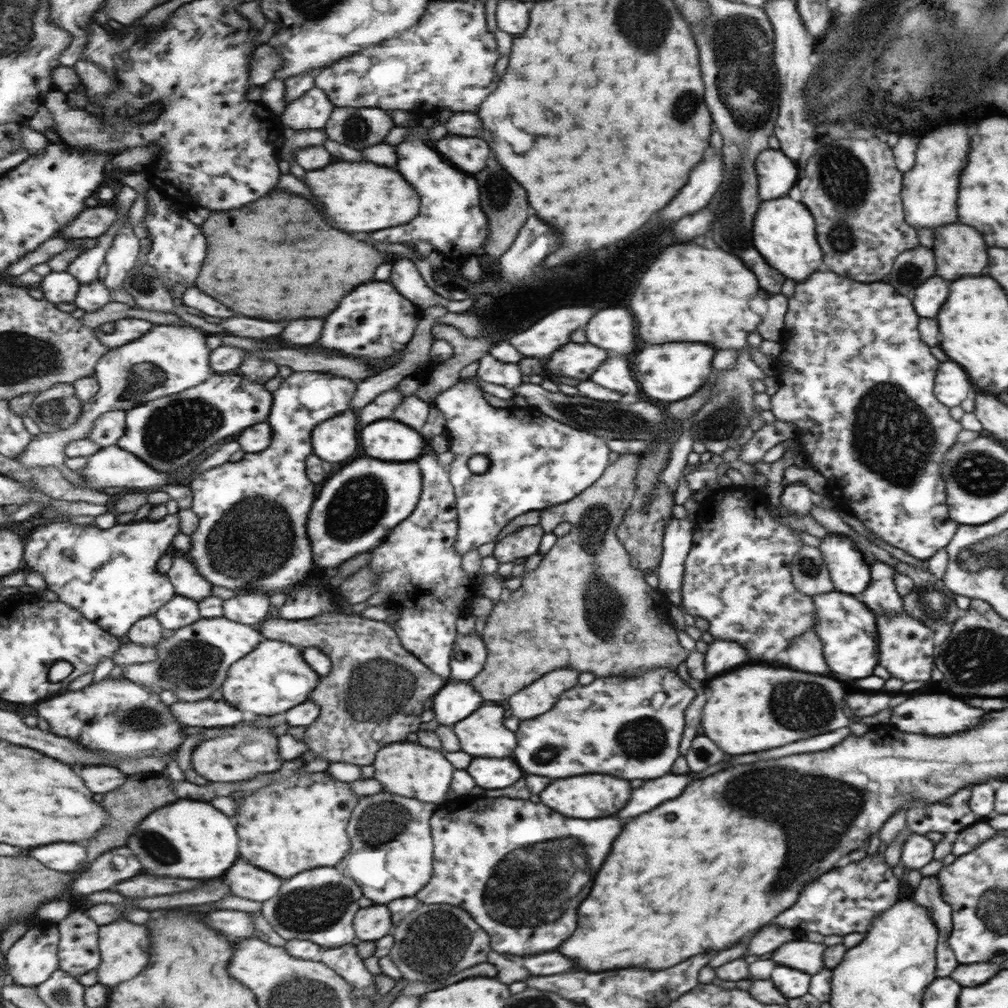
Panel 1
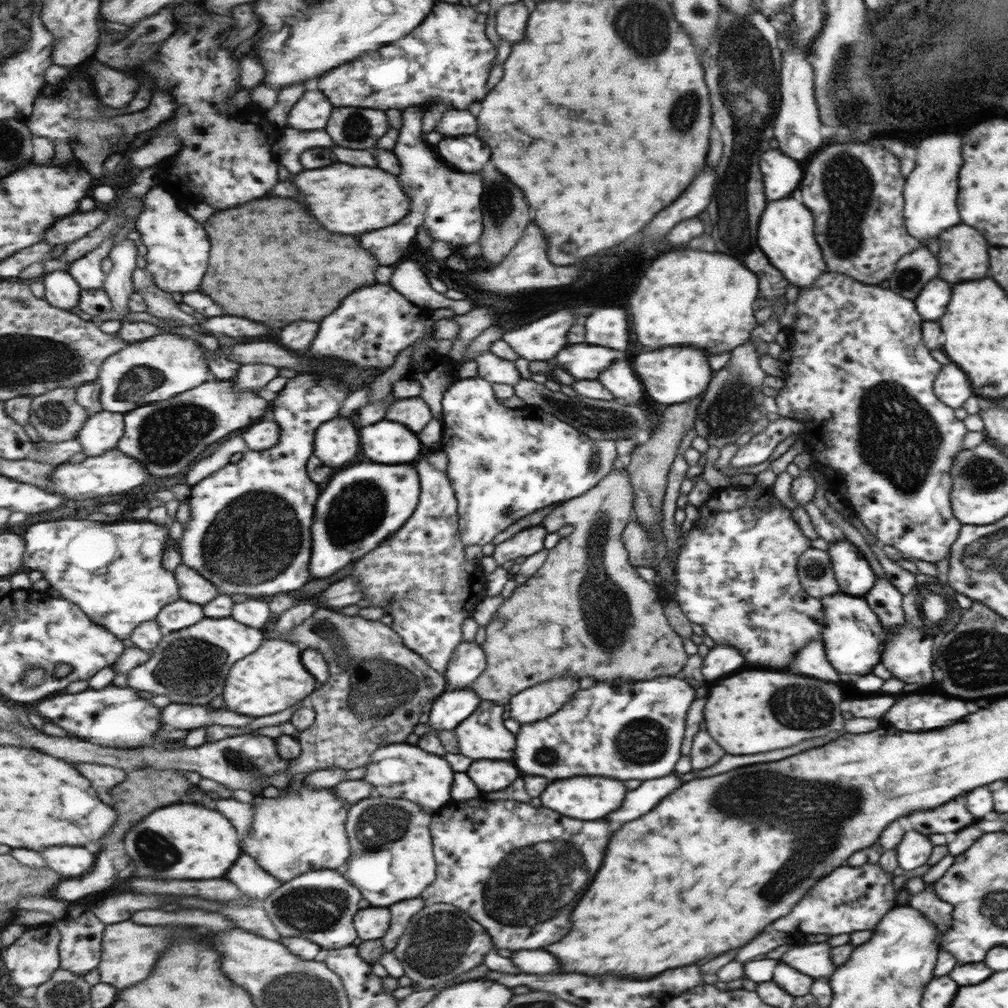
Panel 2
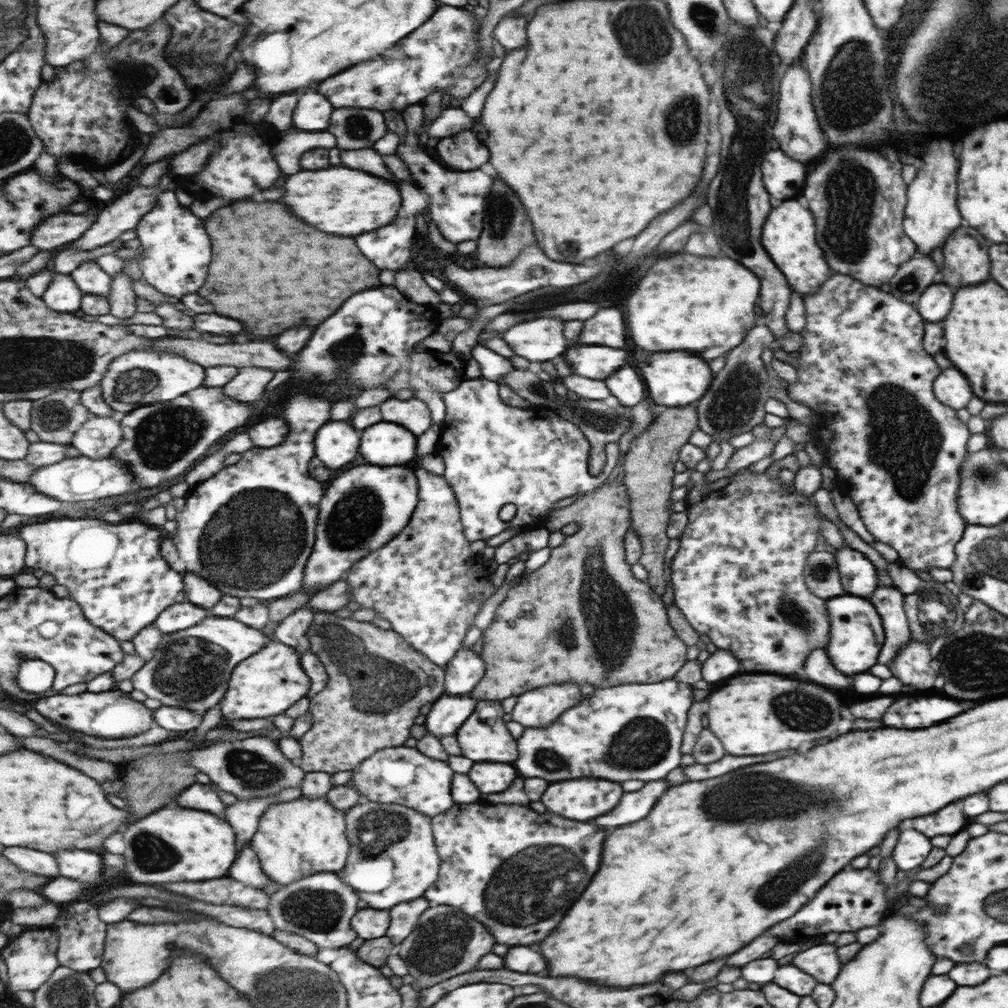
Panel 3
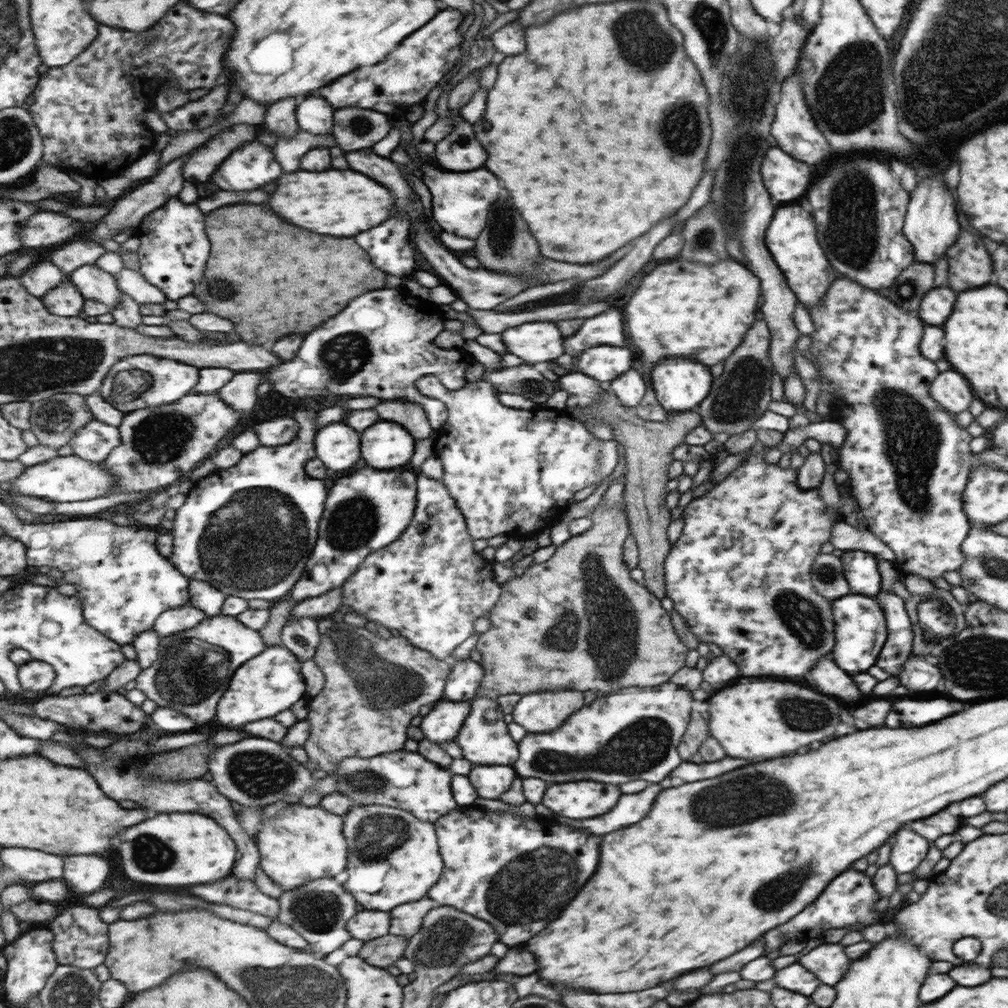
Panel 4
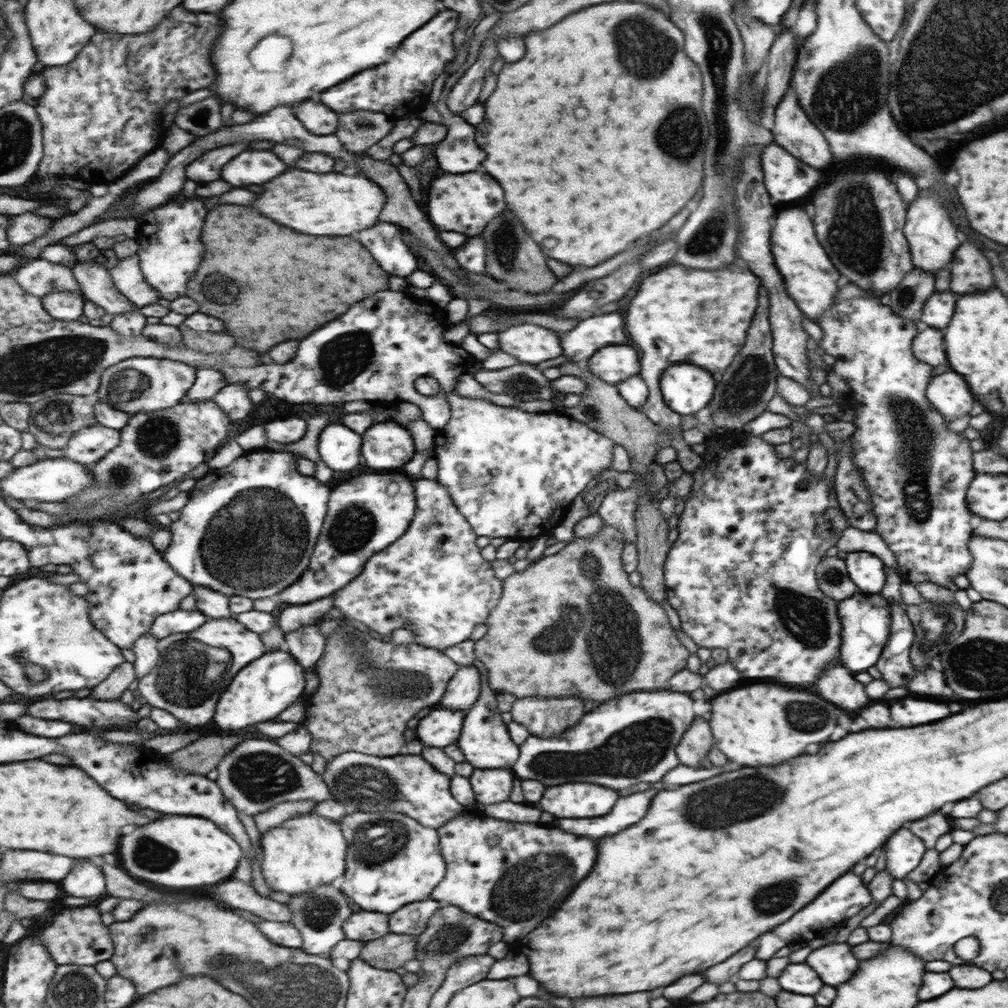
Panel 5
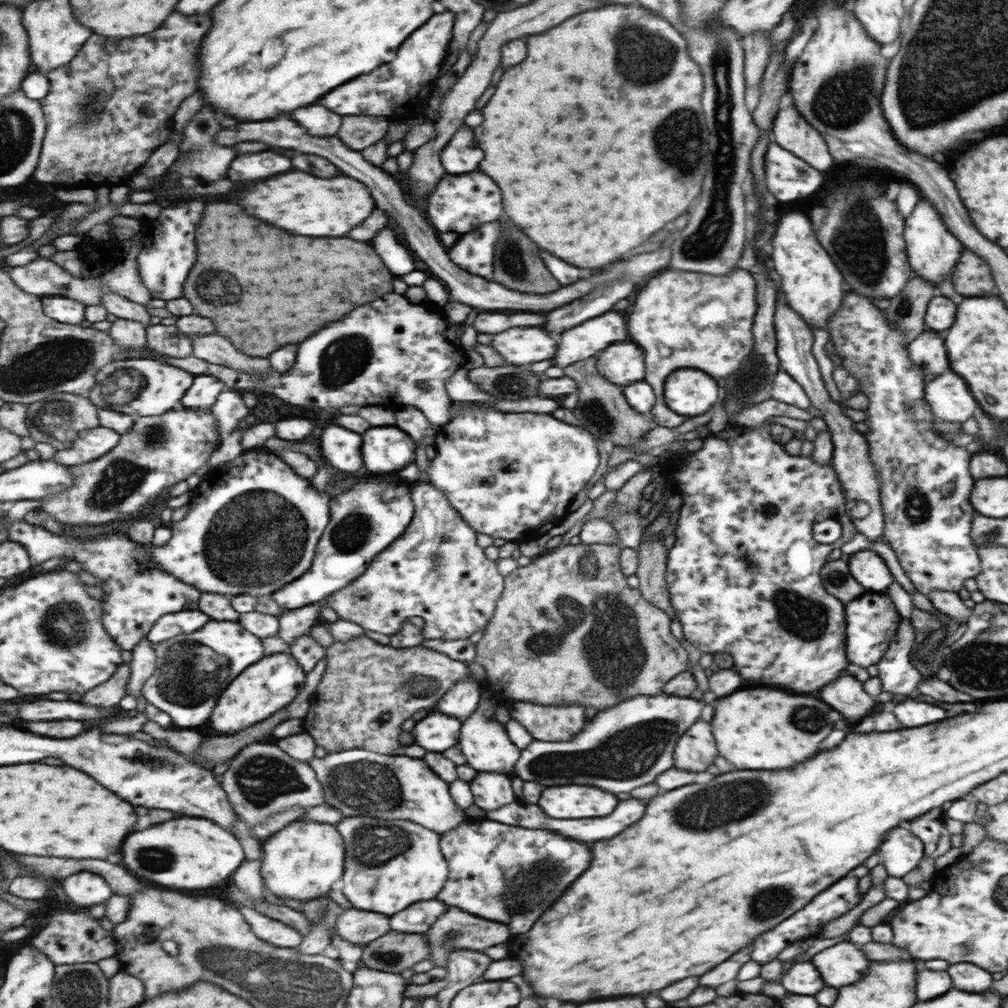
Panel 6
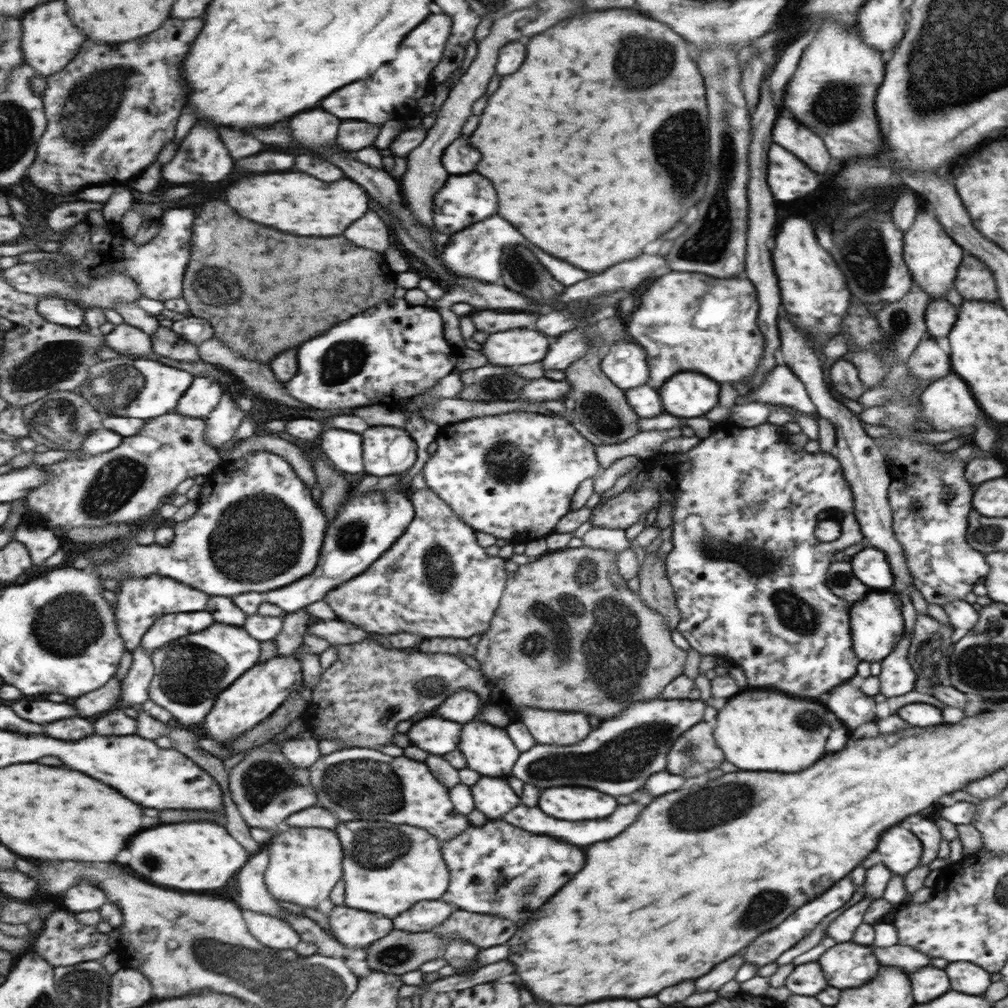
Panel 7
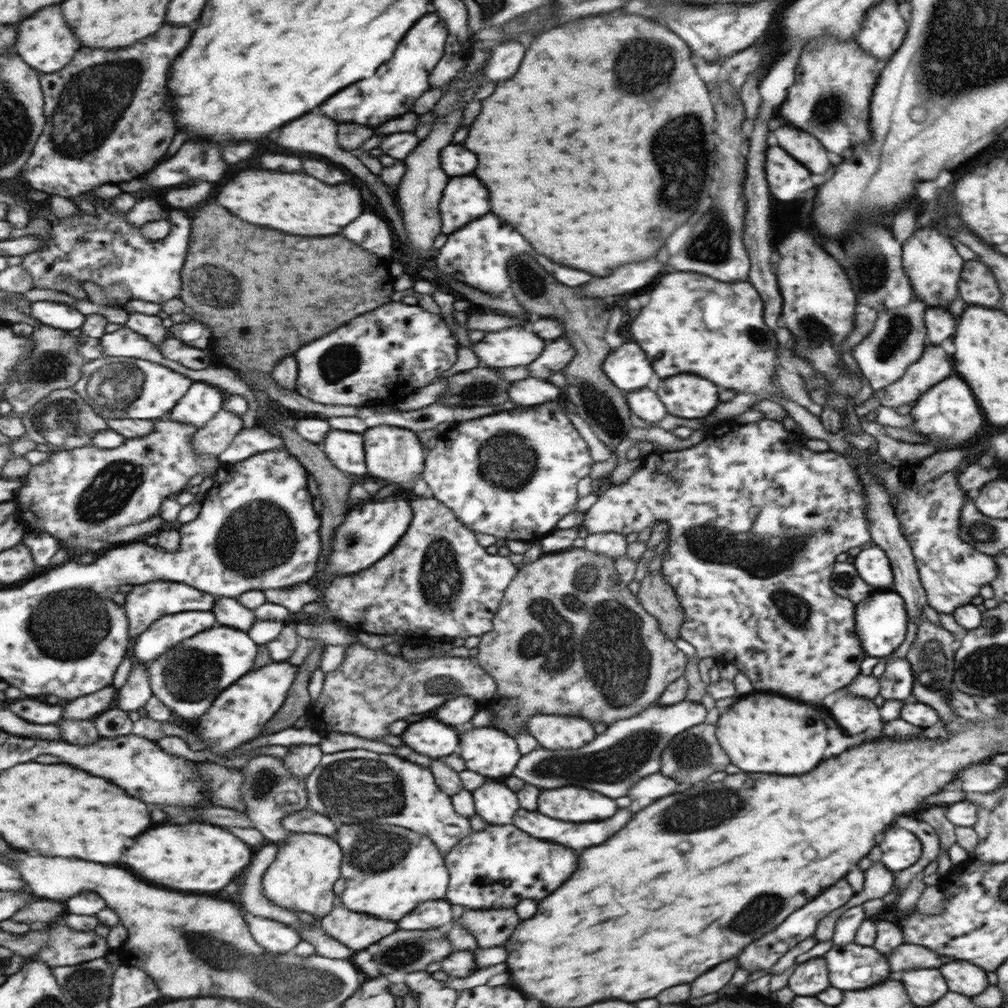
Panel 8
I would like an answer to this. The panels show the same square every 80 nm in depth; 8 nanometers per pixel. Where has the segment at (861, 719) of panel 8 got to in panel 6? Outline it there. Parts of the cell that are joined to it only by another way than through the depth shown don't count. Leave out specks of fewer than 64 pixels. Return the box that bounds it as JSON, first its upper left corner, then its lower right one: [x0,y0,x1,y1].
[819,670,873,722]

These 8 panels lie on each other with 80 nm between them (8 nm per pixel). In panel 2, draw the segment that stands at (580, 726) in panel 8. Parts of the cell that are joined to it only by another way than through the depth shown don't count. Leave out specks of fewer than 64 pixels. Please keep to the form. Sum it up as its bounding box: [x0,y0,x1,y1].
[509,676,579,724]

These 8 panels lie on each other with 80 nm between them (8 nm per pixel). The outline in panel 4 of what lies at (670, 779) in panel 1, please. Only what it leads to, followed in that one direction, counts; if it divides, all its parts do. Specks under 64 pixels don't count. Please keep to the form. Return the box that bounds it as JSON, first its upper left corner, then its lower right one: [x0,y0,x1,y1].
[559,784,661,834]

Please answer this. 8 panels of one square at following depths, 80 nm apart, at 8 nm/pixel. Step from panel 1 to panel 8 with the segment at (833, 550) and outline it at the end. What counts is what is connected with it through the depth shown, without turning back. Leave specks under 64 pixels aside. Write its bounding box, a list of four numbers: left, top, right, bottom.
[852,545,894,588]

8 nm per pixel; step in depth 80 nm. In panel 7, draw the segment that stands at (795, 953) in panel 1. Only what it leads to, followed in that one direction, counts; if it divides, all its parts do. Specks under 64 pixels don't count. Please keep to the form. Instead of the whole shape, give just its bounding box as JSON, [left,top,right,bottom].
[817,942,879,988]

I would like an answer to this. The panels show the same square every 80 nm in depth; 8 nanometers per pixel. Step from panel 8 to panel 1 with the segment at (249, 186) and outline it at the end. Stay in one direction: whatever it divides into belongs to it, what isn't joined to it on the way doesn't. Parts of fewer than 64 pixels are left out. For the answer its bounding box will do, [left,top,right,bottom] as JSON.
[307,162,421,232]

